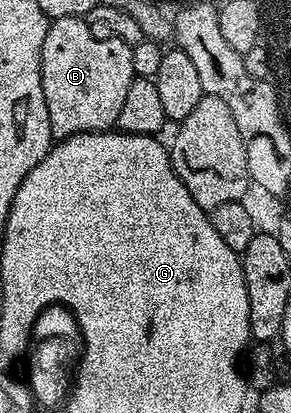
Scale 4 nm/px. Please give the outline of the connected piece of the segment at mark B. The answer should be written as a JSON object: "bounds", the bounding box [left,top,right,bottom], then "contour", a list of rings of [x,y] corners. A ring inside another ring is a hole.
{"bounds":[40,16,136,138],"contour":[[[67,16],[52,20],[46,30],[46,42],[42,42],[40,55],[40,77],[42,94],[46,98],[46,110],[50,114],[53,137],[63,138],[76,132],[107,132],[116,128],[116,119],[122,111],[130,82],[136,79],[132,61],[133,45],[121,40],[110,40],[95,36],[87,19]]]}

